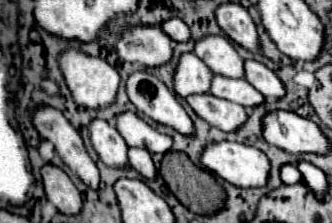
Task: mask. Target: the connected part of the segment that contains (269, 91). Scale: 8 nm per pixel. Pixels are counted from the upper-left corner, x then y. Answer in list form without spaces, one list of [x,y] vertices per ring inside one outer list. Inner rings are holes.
[[[244,61],[244,71],[246,71],[246,81],[250,85],[254,85],[264,97],[272,97],[272,99],[278,99],[284,95],[284,87],[280,83],[280,79],[276,77],[274,71],[270,71],[264,63],[260,61]]]

